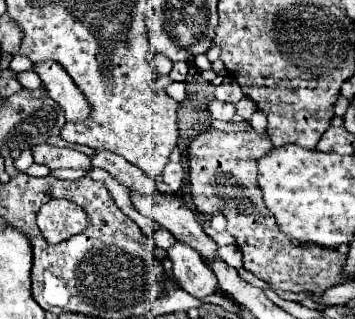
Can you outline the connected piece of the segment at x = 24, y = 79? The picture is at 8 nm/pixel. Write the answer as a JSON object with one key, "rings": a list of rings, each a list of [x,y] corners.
{"rings":[[[32,70],[18,72],[16,78],[18,78],[18,82],[22,84],[22,88],[28,88],[28,90],[38,90],[38,88],[42,88],[42,80],[40,80],[38,74],[32,72]]]}

